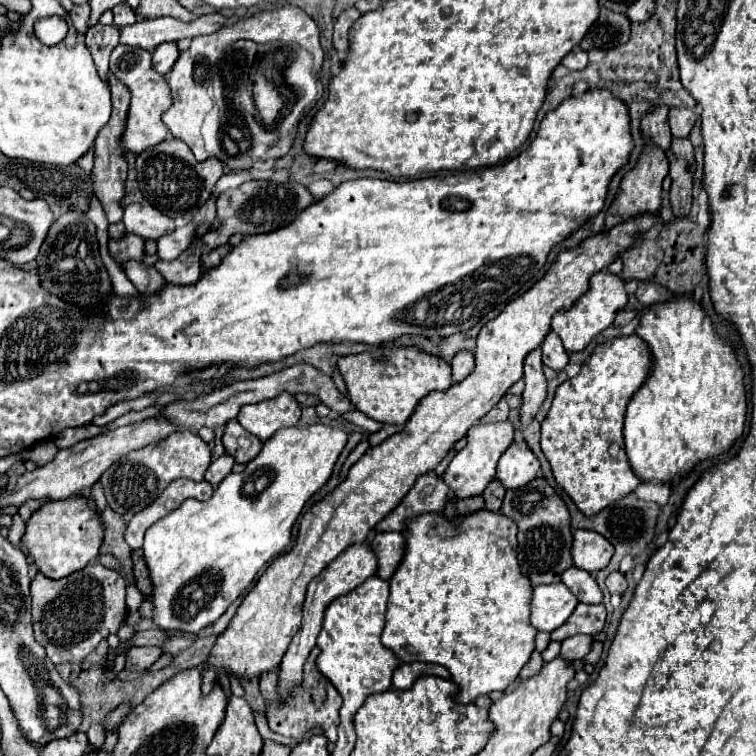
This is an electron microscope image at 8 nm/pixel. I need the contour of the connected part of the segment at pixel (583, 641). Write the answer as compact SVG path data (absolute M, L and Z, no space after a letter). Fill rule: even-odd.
M579 634L579 636L569 636L567 640L561 642L561 656L569 662L573 660L581 660L589 654L593 644L593 636L587 634Z

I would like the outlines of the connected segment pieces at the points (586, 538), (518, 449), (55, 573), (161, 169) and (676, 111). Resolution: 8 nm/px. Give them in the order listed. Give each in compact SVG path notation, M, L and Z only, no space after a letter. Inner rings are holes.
M575 530L571 556L573 556L573 564L577 568L595 574L609 564L611 556L613 556L613 546L607 538L603 538L597 532Z
M525 442L511 444L505 454L497 462L495 480L503 484L503 488L521 488L531 482L539 472L539 460L529 450Z
M73 496L67 500L47 502L37 512L31 514L27 522L27 532L23 536L25 552L35 560L39 572L47 578L65 578L81 568L85 568L91 558L99 556L103 542L103 520L101 514L89 508L85 496Z
M167 138L165 142L151 146L151 150L143 150L141 154L137 154L135 170L137 170L139 190L149 200L151 206L155 206L157 210L161 210L171 218L173 214L191 218L211 196L213 186L223 174L223 164L217 158L207 158L205 162L197 162L193 152L183 140Z
M673 108L673 110L669 110L671 134L677 136L677 138L687 138L697 116L699 114L697 114L695 108Z

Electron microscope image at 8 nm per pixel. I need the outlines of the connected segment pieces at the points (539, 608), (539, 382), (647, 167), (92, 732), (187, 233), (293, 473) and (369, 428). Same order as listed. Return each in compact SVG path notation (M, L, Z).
M549 584L533 588L531 616L529 622L543 632L553 632L559 628L569 614L575 610L577 598L567 590L565 584Z
M533 350L527 358L525 358L525 390L523 390L523 404L519 408L519 420L523 426L531 424L535 414L539 412L541 404L547 398L547 380L543 376L541 370L543 362L541 362L541 350Z
M645 142L637 164L621 178L619 194L607 210L605 228L609 230L615 224L621 224L621 222L625 222L625 220L629 220L629 218L633 218L635 214L641 214L641 212L657 212L661 208L661 182L667 174L669 174L669 164L667 164L665 152L659 146Z
M93 723L86 732L89 742L97 749L101 750L105 744L106 735L101 725Z
M191 219L189 224L179 226L175 232L159 238L159 240L157 240L157 246L159 246L157 256L159 256L161 260L173 260L173 258L177 258L177 256L193 242L196 230L196 223Z
M325 424L281 428L273 434L273 438L263 442L261 452L257 458L247 462L243 472L225 476L209 500L185 500L173 514L167 514L149 528L145 534L143 554L153 582L153 622L161 630L179 632L183 636L197 634L201 628L213 624L227 606L251 586L257 572L291 544L291 530L297 516L301 514L305 502L327 484L345 444L347 434L341 428Z
M357 409L345 413L343 417L348 422L350 421L351 423L362 428L363 430L366 430L368 433L377 432L377 430L380 430L383 426L383 424L369 418L367 415Z

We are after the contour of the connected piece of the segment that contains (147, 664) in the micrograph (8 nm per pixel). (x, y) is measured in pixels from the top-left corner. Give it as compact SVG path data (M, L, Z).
M133 646L127 652L127 664L125 668L131 672L141 672L151 668L153 662L157 662L157 658L163 654L161 648L157 646Z

